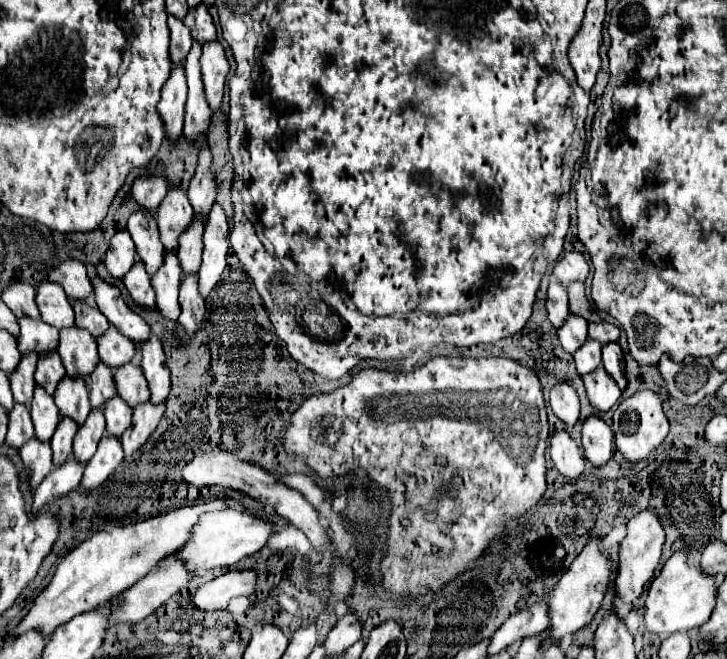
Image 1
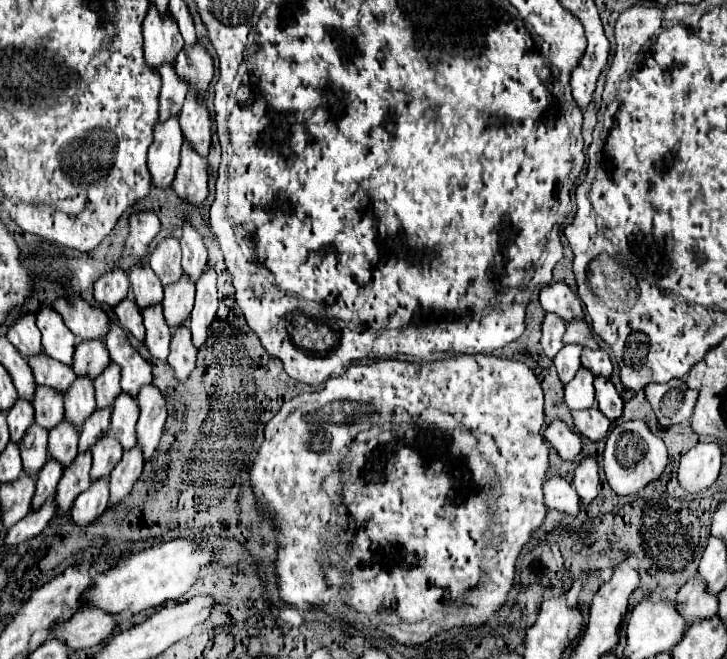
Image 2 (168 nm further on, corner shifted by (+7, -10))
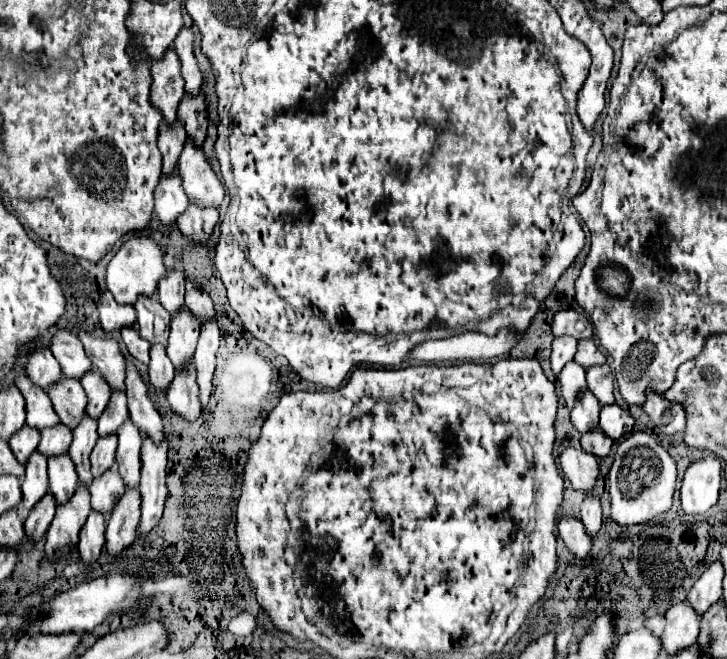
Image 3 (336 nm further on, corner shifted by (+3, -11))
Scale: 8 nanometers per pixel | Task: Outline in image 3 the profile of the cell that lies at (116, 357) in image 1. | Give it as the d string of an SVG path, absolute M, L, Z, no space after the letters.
M112 392L108 408L102 412L98 420L98 434L112 434L118 430L118 426L128 418L126 408L126 396L124 392Z

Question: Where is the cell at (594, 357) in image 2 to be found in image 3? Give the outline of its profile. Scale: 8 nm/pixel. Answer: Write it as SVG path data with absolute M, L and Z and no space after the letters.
M608 364L588 368L586 380L588 380L588 388L600 400L600 404L614 404L614 394L612 394L614 380L612 380L612 370Z

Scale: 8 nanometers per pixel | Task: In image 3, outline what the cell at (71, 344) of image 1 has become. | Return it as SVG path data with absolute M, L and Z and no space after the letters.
M84 414L84 420L80 420L80 424L72 430L72 444L68 448L68 454L72 456L74 464L76 464L76 472L80 482L90 484L92 482L92 474L90 474L90 452L96 444L98 432L96 432L96 420L92 420L88 414Z

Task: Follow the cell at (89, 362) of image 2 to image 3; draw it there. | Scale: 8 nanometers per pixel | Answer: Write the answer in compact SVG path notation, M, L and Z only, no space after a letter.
M96 370L88 372L86 376L82 376L80 382L82 382L82 386L86 390L86 396L88 396L86 412L92 418L98 418L102 414L102 410L106 408L108 400L110 400L110 388L108 388L104 376L100 376Z

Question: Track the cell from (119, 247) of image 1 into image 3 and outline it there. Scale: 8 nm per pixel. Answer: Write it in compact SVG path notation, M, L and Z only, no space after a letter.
M104 290L104 294L98 300L98 312L100 312L100 324L104 330L116 330L122 326L132 326L136 322L134 306L116 302L108 290Z

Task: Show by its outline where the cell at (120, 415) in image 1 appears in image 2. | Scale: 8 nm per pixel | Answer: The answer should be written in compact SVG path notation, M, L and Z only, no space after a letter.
M104 435L104 439L100 443L96 443L96 447L92 447L92 471L90 471L90 479L92 481L108 479L112 469L116 467L116 463L120 459L122 459L120 445L116 443L116 439L112 439L112 435Z

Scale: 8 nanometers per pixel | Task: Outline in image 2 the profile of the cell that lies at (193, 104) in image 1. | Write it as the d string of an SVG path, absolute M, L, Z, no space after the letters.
M188 143L182 145L182 163L180 171L176 173L176 183L172 185L178 199L190 205L204 205L208 199L208 161L206 157L196 155Z

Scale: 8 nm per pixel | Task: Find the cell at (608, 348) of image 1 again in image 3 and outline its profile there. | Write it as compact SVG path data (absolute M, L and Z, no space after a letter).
M606 404L600 410L600 428L612 438L618 440L634 426L634 418L628 410L622 410L616 404Z

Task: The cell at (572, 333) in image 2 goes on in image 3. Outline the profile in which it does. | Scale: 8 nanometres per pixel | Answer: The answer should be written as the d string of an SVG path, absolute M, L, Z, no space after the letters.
M588 338L588 340L578 340L578 350L576 350L574 360L580 366L590 368L590 366L596 366L596 364L604 364L606 356L600 352L600 348L596 346L596 342L592 338Z

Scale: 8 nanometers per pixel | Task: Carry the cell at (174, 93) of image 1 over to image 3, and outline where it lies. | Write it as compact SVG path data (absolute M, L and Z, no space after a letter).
M172 172L172 176L162 176L160 184L154 192L156 208L154 212L162 220L162 224L174 224L176 218L188 206L188 196L184 196L184 186L180 182L180 172Z

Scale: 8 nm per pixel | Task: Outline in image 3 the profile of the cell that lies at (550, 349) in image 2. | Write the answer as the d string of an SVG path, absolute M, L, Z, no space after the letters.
M558 336L552 340L552 356L550 356L550 362L552 362L552 370L556 374L560 374L560 370L564 368L566 362L570 362L576 354L576 338L572 336Z

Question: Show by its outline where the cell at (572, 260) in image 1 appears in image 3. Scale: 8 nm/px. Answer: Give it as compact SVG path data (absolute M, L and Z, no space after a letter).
M558 310L552 320L552 332L554 336L574 336L574 338L592 338L594 326L586 314L580 314L578 310Z

